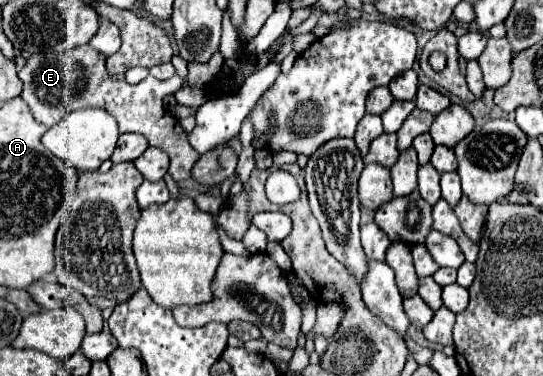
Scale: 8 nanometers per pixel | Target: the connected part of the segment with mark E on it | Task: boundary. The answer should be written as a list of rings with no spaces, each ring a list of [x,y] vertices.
[[[89,45],[75,47],[73,55],[35,53],[27,59],[27,65],[17,71],[19,79],[23,81],[21,99],[29,105],[33,117],[47,127],[57,125],[67,113],[77,109],[105,109],[117,119],[121,133],[141,133],[145,135],[149,145],[159,147],[169,155],[169,173],[177,183],[189,179],[193,165],[199,159],[199,153],[189,145],[187,133],[179,127],[177,119],[163,105],[163,97],[169,93],[177,93],[185,85],[185,81],[179,75],[173,75],[165,81],[149,75],[139,85],[129,85],[125,79],[117,79],[107,73],[105,59],[107,57],[103,53],[89,49]]]

